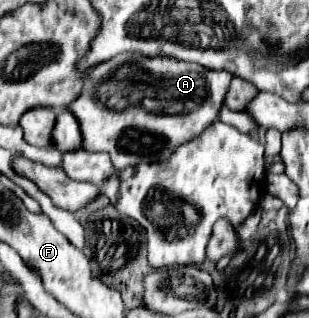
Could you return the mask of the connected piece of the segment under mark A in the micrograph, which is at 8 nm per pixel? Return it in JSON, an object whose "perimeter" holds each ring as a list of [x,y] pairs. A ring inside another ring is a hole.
{"perimeter":[[[124,52],[94,66],[84,76],[78,98],[68,106],[74,116],[68,110],[56,110],[54,116],[50,108],[38,106],[22,114],[20,126],[26,142],[32,146],[50,148],[50,132],[54,128],[56,150],[76,150],[82,142],[84,150],[106,152],[114,170],[120,172],[126,166],[136,166],[144,160],[156,162],[170,158],[174,146],[196,138],[204,128],[218,120],[224,94],[224,106],[230,110],[242,110],[254,98],[254,94],[258,94],[254,84],[242,78],[230,80],[232,74],[224,70],[216,72],[174,58],[146,58],[134,52]]]}

